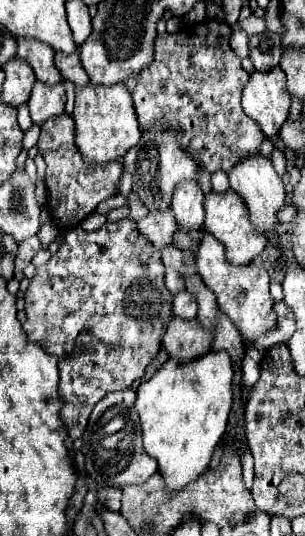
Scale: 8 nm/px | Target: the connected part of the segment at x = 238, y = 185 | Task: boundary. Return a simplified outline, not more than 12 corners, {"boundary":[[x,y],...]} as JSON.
{"boundary":[[262,154],[228,172],[256,234],[280,244],[284,184]]}

